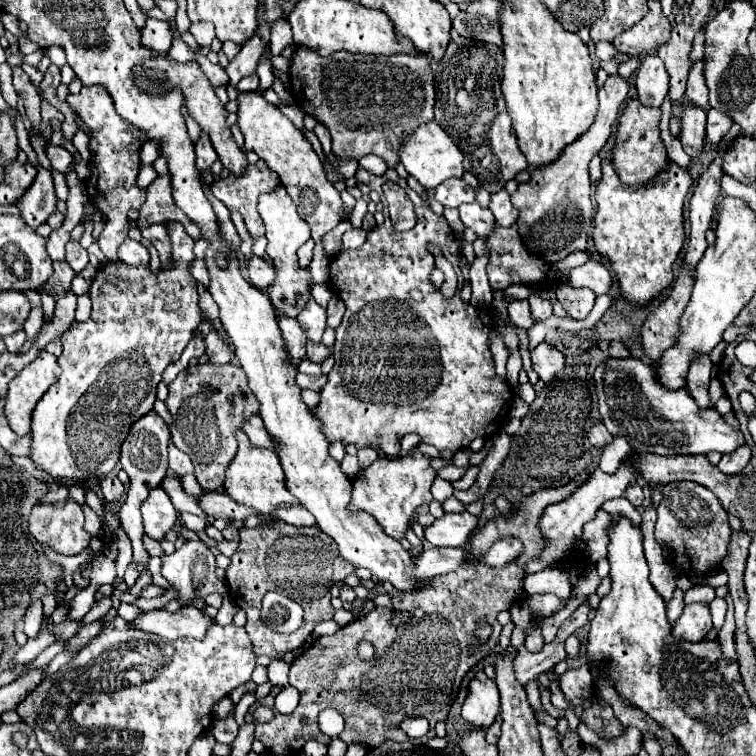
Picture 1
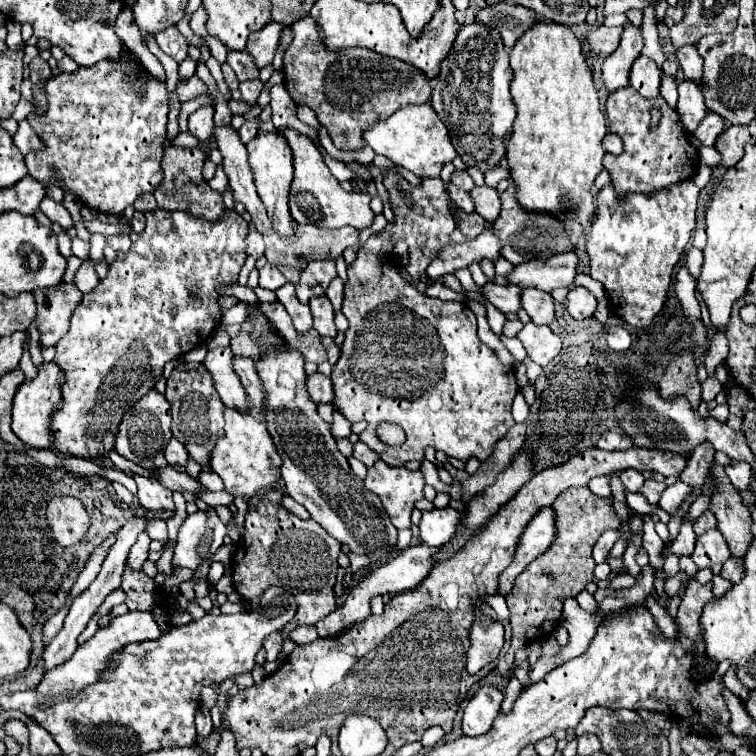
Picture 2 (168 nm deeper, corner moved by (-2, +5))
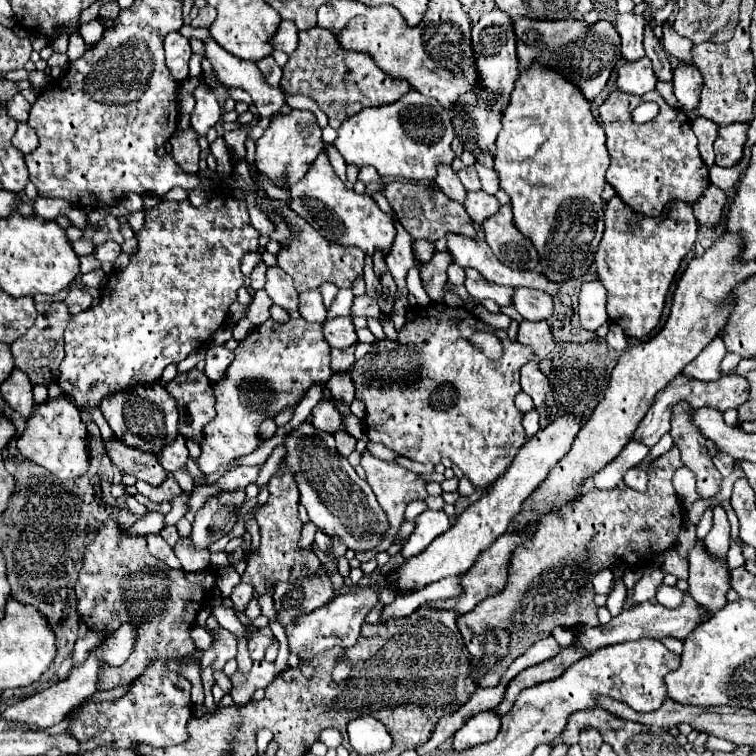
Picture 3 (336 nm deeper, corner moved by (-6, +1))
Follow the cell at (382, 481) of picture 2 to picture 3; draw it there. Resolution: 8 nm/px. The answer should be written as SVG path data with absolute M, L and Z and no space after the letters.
M364 451L360 465L364 467L364 471L366 471L366 481L370 483L370 487L372 487L378 503L382 505L382 509L384 509L384 513L388 515L388 521L390 521L390 529L388 529L388 533L386 533L386 539L382 539L382 543L378 543L378 545L376 545L372 551L368 551L368 553L356 553L356 559L358 559L358 561L370 561L370 559L374 559L374 555L376 555L378 551L386 551L386 549L398 539L400 525L404 523L404 509L406 509L406 505L408 505L410 501L414 501L414 499L426 499L426 497L428 497L428 491L426 491L426 479L424 479L422 475L412 473L412 471L400 467L400 465L380 461L380 459L372 457L368 451Z

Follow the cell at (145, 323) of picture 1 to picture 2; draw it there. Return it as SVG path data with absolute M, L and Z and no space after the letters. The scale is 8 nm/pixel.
M154 209L144 215L146 229L138 235L138 241L130 251L118 253L108 277L102 279L92 293L82 297L78 311L70 317L68 333L54 347L56 355L52 361L66 377L62 385L64 405L52 419L56 433L54 451L72 453L76 457L88 455L88 459L98 455L106 457L114 447L114 429L118 429L122 411L156 385L168 361L182 357L214 335L222 317L218 305L222 295L216 289L218 285L236 283L238 271L246 261L246 235L250 229L236 209L224 209L216 223L196 217L190 211Z

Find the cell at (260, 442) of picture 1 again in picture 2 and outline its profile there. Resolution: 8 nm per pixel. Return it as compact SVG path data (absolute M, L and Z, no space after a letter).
M216 347L210 349L208 355L204 357L204 367L210 371L212 379L214 379L214 387L222 399L224 405L230 407L238 407L240 411L248 413L246 407L246 391L240 383L240 377L234 375L234 367L232 367L232 351L230 347Z

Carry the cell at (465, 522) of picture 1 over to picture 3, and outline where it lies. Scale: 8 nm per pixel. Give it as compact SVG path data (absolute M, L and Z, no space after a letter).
M432 509L424 511L422 515L416 517L416 529L412 531L410 539L406 541L406 545L402 547L400 553L406 559L420 555L438 535L446 533L450 527L452 527L452 523L444 511L432 511Z

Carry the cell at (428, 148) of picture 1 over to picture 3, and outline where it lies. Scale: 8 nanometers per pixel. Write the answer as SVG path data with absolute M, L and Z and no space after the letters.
M412 89L396 103L362 109L354 117L346 119L338 129L334 147L346 163L354 163L358 167L372 165L382 177L432 181L438 165L452 165L456 157L452 151L454 137L450 113L436 99Z

